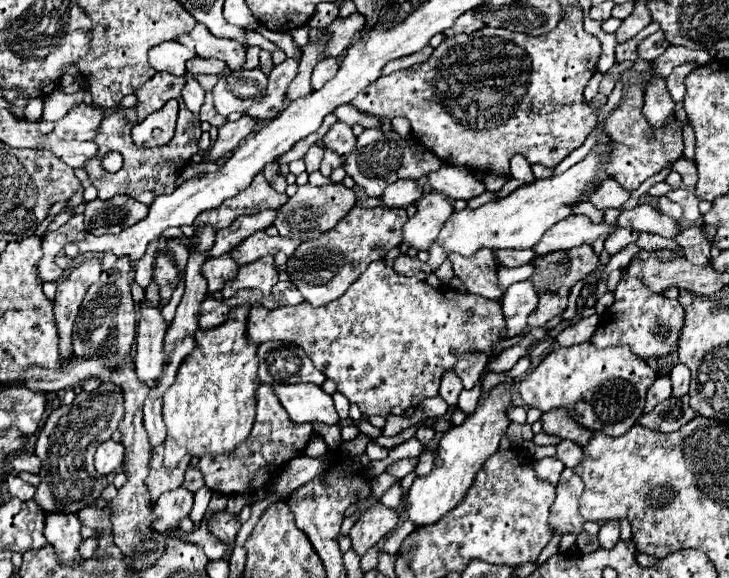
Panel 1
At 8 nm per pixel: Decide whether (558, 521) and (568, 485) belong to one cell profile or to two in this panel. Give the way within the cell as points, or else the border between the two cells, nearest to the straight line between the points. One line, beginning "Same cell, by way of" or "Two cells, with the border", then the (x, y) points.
Same cell, by way of (565, 505)

